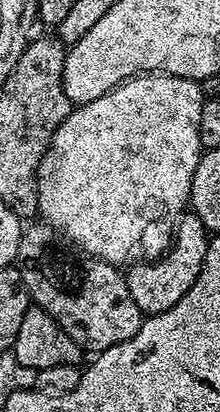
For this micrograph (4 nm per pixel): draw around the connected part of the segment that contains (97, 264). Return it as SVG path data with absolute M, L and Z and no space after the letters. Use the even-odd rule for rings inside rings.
M45 222L37 223L21 231L16 255L31 303L50 314L85 353L99 354L110 346L118 346L118 342L132 340L146 317L138 310L134 298L130 298L124 272L98 257L60 256L56 249L57 231Z

